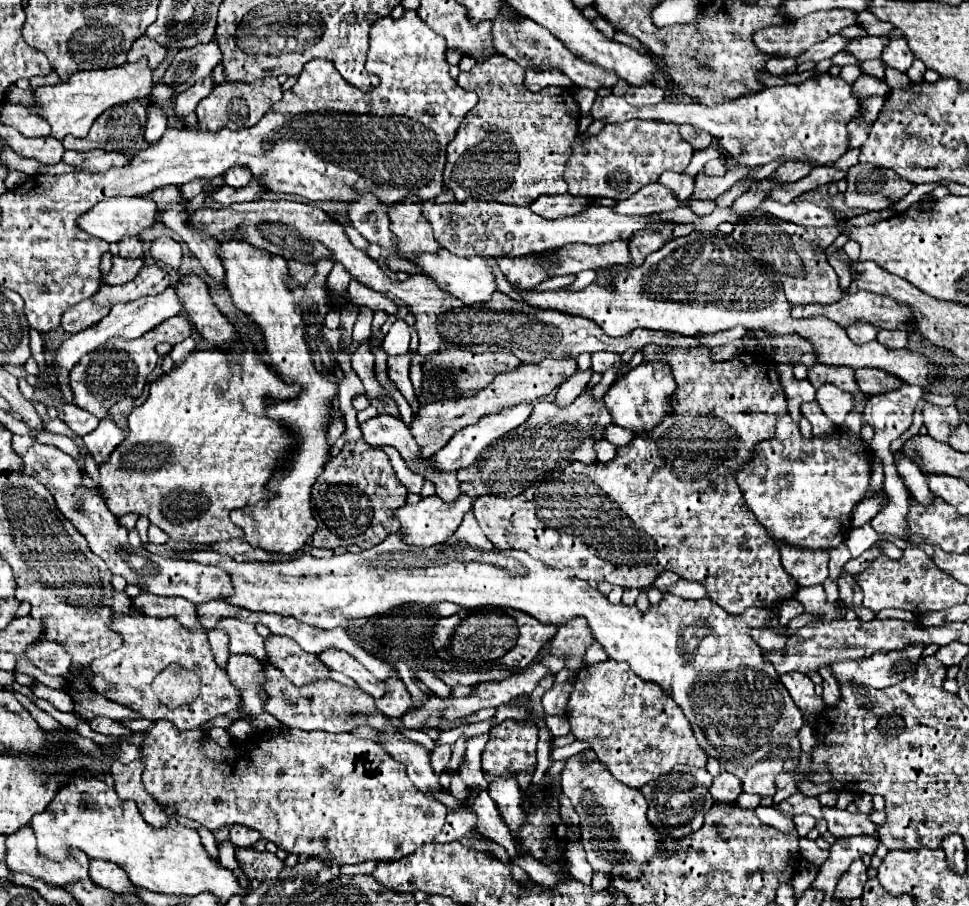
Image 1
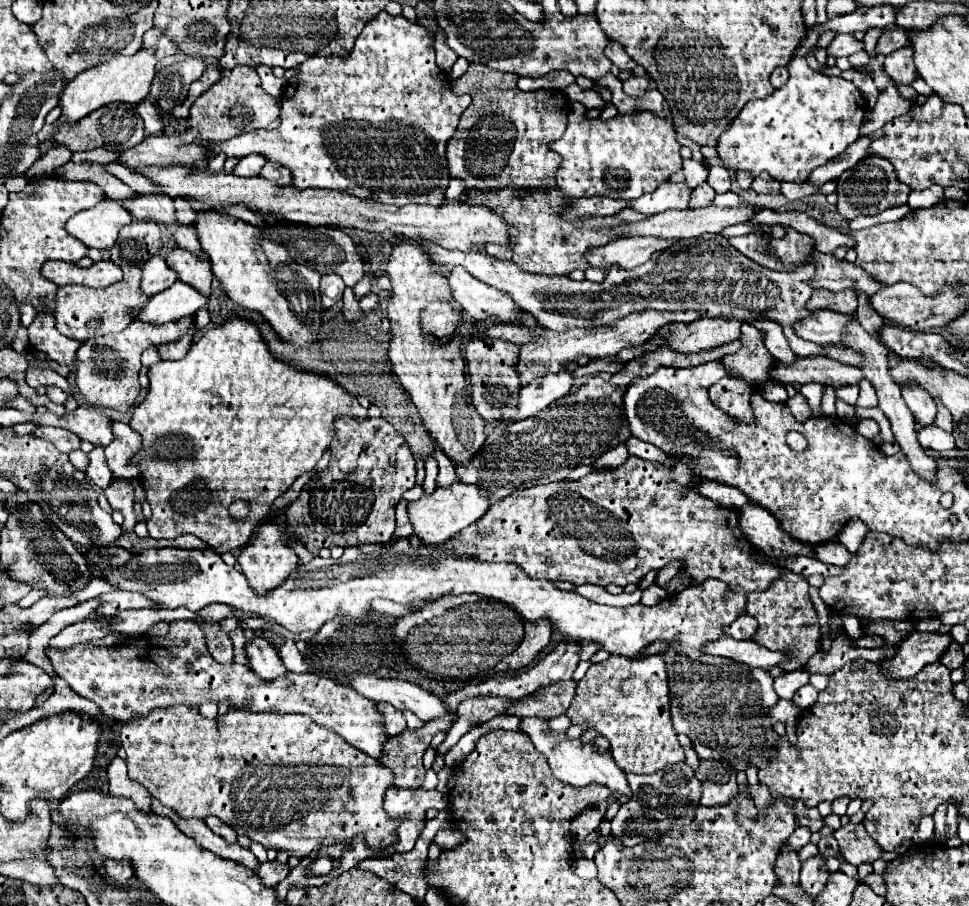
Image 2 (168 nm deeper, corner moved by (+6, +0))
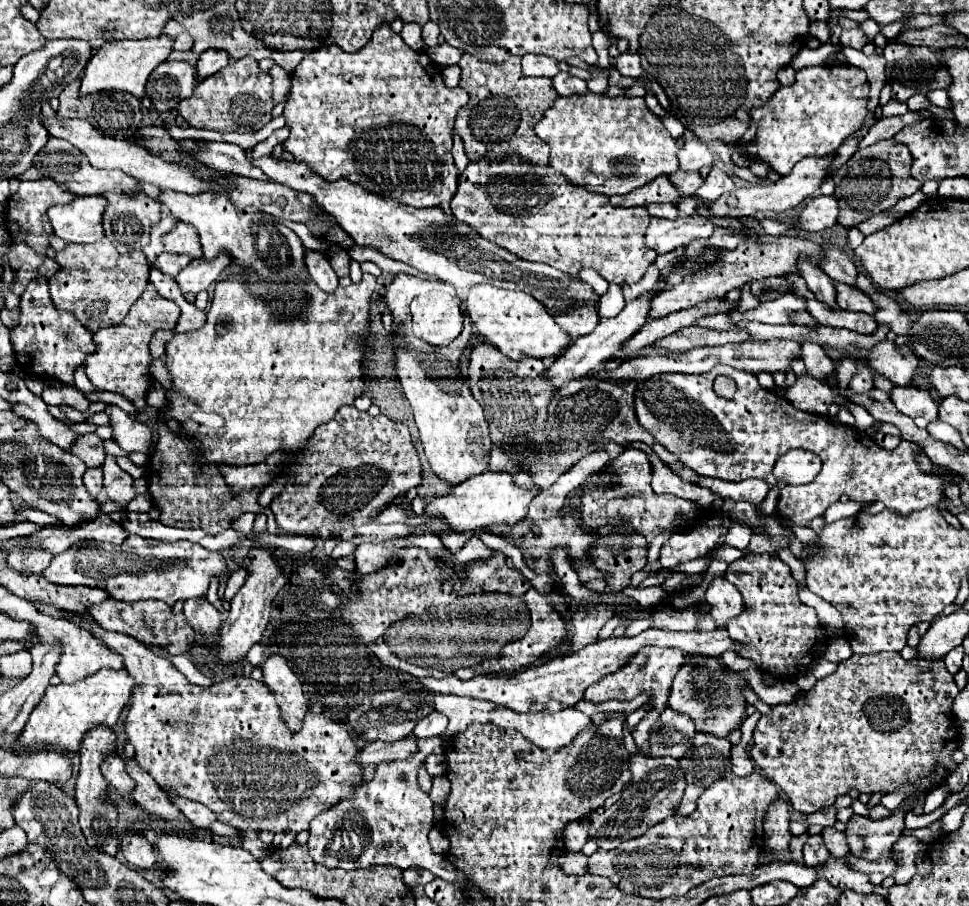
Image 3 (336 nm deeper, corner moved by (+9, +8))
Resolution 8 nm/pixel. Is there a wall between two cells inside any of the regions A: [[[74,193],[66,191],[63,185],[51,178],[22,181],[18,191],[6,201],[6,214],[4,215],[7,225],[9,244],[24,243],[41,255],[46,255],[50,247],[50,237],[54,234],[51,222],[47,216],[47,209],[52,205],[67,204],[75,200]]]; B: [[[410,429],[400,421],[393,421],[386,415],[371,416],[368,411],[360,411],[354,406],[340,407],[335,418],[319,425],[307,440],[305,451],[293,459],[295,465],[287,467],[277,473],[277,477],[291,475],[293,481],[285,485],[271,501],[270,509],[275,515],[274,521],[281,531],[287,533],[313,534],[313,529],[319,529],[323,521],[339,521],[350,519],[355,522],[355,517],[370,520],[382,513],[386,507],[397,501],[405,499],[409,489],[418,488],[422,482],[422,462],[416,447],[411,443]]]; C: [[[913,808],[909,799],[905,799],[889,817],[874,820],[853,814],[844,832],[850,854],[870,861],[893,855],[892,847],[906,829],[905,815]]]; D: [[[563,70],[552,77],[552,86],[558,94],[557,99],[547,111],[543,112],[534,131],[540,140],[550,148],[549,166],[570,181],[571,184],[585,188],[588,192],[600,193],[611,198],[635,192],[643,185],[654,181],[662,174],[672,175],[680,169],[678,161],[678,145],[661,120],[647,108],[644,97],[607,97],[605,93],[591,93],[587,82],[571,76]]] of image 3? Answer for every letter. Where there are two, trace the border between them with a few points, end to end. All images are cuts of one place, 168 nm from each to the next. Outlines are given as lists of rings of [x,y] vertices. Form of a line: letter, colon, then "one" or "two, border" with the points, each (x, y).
A: one
B: one
C: one
D: two, border (588, 90), (567, 96), (558, 96)

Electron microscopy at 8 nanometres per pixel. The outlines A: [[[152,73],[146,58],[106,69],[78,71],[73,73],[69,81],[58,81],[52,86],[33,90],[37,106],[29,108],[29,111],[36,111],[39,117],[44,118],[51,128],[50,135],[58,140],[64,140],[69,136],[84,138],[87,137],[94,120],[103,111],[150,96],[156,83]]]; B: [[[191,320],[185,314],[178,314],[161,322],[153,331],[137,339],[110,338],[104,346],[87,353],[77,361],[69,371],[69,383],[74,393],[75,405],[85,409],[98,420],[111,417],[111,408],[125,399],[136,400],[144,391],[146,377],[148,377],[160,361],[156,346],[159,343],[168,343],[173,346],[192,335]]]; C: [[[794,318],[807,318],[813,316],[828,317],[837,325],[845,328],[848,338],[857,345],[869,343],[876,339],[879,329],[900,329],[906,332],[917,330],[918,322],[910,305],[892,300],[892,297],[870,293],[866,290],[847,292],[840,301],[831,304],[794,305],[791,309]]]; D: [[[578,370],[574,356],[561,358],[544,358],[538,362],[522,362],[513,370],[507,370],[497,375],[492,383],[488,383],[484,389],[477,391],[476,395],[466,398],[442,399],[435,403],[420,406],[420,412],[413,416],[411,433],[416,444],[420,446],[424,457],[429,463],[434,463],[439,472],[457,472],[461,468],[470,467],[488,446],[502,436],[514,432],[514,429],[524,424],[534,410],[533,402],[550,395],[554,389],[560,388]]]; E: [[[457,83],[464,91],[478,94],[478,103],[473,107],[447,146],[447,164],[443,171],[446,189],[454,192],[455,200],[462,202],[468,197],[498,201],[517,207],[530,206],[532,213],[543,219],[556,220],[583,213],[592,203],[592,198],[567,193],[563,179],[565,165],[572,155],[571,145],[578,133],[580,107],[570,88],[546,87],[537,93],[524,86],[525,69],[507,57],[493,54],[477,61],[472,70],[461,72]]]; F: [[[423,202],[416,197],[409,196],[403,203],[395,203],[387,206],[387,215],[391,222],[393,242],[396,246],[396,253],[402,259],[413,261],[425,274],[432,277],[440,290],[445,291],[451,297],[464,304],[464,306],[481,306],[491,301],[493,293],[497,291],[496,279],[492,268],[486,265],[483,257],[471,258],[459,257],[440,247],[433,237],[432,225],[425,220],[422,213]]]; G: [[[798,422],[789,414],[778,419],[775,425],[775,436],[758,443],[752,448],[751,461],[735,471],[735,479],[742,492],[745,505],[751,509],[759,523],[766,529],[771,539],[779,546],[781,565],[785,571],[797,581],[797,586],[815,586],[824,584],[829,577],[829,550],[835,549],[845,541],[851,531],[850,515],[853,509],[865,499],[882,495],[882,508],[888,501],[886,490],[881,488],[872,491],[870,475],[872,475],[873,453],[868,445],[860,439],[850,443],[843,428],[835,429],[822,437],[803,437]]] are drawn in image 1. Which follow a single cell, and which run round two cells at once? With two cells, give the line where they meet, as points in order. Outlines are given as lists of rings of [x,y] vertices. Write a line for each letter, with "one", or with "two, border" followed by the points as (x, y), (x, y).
A: one
B: one
C: two, border (844, 327), (854, 319), (858, 319), (879, 328)
D: two, border (532, 402), (519, 402), (484, 414), (474, 423), (461, 428), (428, 459)
E: two, border (566, 192), (541, 195), (528, 205)
F: two, border (442, 250), (436, 253), (419, 254), (414, 259), (415, 261)
G: two, border (777, 542), (783, 541), (786, 544), (796, 545), (799, 548), (828, 550)

